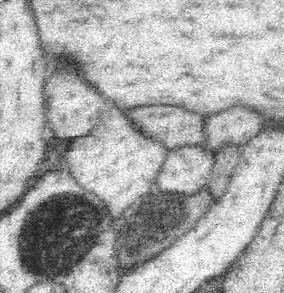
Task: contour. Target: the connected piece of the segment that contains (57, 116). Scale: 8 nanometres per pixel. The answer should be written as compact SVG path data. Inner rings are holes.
M50 71L44 92L46 121L59 139L75 139L75 137L87 135L95 127L95 123L100 117L99 113L102 109L99 109L99 107L103 107L101 94L93 91L93 87L90 87L87 83L82 82L77 74L67 72L69 74L57 74L57 72ZM51 73L55 73L55 75L51 77Z

